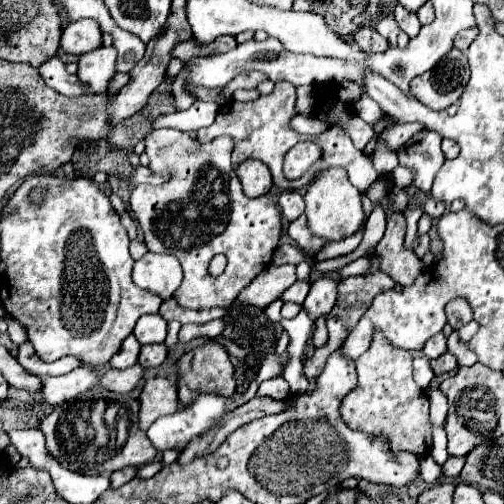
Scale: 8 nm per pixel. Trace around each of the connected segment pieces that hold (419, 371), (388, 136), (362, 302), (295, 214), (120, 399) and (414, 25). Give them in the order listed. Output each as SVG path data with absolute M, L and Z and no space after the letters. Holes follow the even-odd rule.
M417 356L415 358L415 362L413 362L413 366L415 366L415 382L425 390L427 386L429 386L429 382L431 382L431 378L433 378L433 368L431 368L431 364L429 364L431 360L427 360L425 356Z
M397 122L397 126L385 130L381 136L383 136L383 140L385 140L385 144L387 144L389 148L397 150L399 146L403 146L403 144L405 144L415 132L419 132L419 130L423 130L423 126L417 124L417 122L411 122L411 124L399 124L399 122Z
M380 270L373 274L349 276L339 282L337 302L335 302L335 306L333 306L333 310L331 310L331 314L329 314L329 340L327 340L325 346L315 348L315 354L313 354L311 360L305 360L305 366L303 366L305 378L317 378L317 376L323 372L323 366L325 366L329 354L341 348L341 344L345 342L345 338L351 334L353 326L357 326L357 322L359 322L359 318L363 316L363 312L371 306L373 298L375 298L377 294L385 292L385 290L391 290L393 286L395 286L395 282L393 282L385 272Z
M287 190L279 196L279 208L283 212L283 216L291 222L295 218L299 218L305 210L305 202L303 202L303 196L297 192L297 190Z
M97 392L73 402L63 402L41 420L41 430L47 436L47 450L61 466L79 474L109 476L115 470L151 464L157 458L157 450L139 428L137 412L139 402L129 394ZM93 412L101 412L101 418L93 416Z
M397 6L397 8L395 8L395 20L397 20L399 28L401 28L409 38L415 38L415 36L419 34L421 24L419 24L417 16L415 16L413 12L407 12L403 6Z

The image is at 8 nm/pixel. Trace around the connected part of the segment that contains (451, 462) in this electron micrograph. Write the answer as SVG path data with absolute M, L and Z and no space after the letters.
M449 458L445 464L443 464L443 474L447 478L453 478L453 476L459 476L461 470L463 470L463 464L465 464L465 458Z

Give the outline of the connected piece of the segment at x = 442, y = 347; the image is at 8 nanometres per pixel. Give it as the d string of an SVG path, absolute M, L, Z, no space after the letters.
M443 332L435 334L433 338L429 338L427 344L425 344L425 348L423 348L423 354L427 358L439 358L445 352L447 352L447 336Z

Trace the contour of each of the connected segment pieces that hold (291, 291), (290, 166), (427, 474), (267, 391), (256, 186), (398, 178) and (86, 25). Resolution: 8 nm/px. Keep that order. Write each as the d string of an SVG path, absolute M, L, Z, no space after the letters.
M298 281L289 287L281 296L280 299L285 301L292 301L299 305L303 305L303 302L309 292L310 282Z
M299 142L285 154L285 178L301 178L319 158L323 150L315 142Z
M431 454L423 456L423 458L421 458L421 478L423 478L425 482L429 482L429 484L435 484L435 482L439 482L441 476L443 476L443 474L441 474L441 470L439 470L439 464L435 464L435 460L431 460Z
M283 376L265 380L265 382L259 386L259 392L257 392L257 396L269 396L269 398L273 398L273 400L285 400L289 394L291 394L291 392L289 392L289 384L283 380Z
M245 160L235 168L235 174L241 180L241 186L249 198L257 198L269 192L271 188L271 172L259 160Z
M397 166L395 170L392 172L395 185L400 188L404 188L411 184L415 173L413 170L409 170L408 168Z
M77 20L71 22L61 36L61 48L67 54L87 54L101 46L101 30L93 20Z

